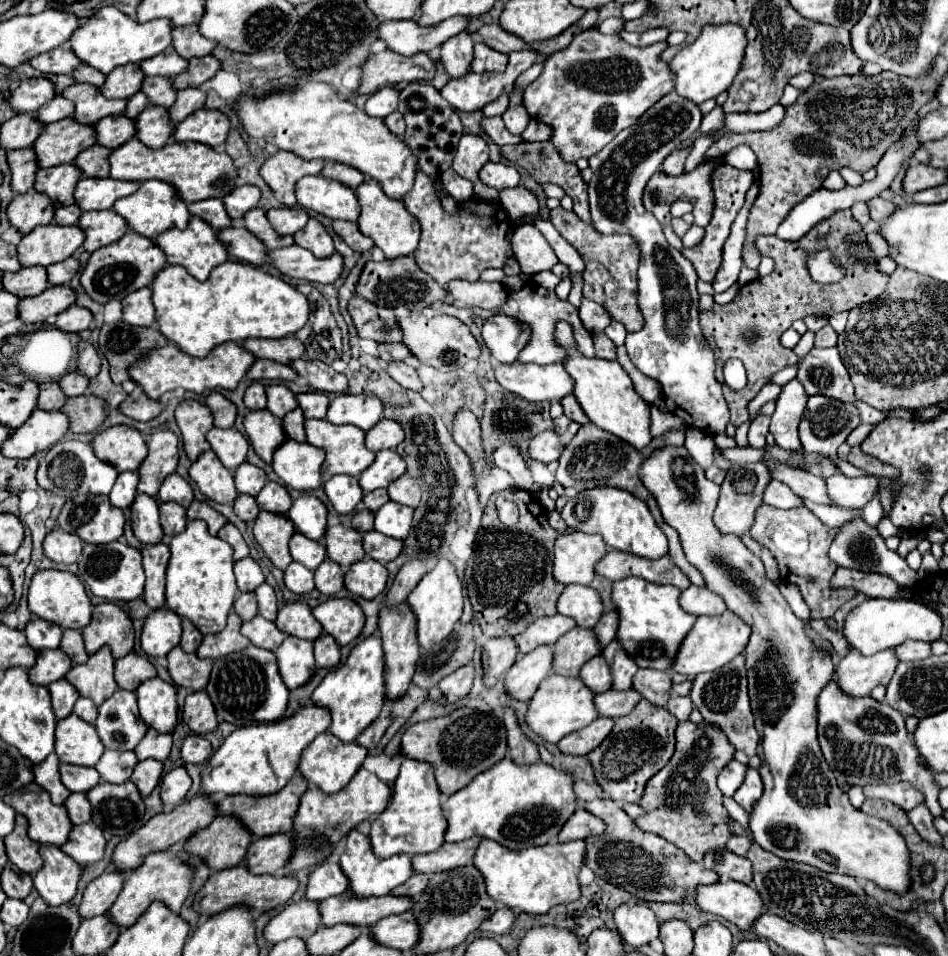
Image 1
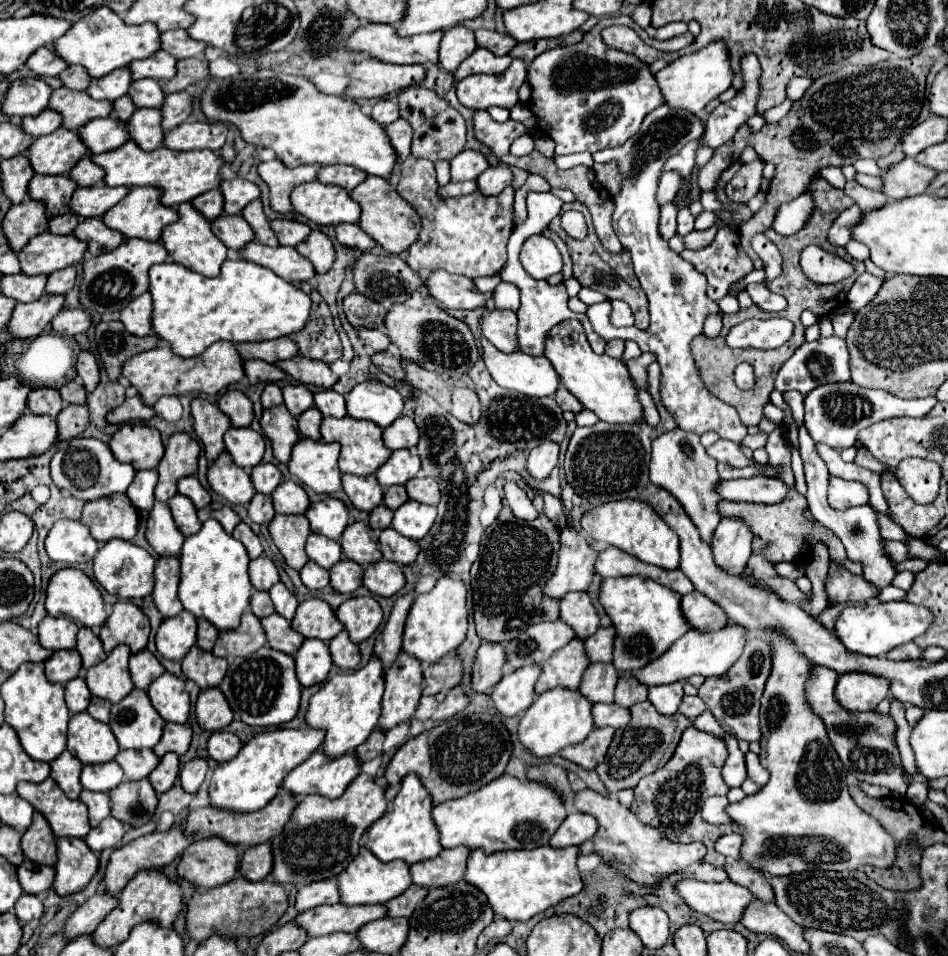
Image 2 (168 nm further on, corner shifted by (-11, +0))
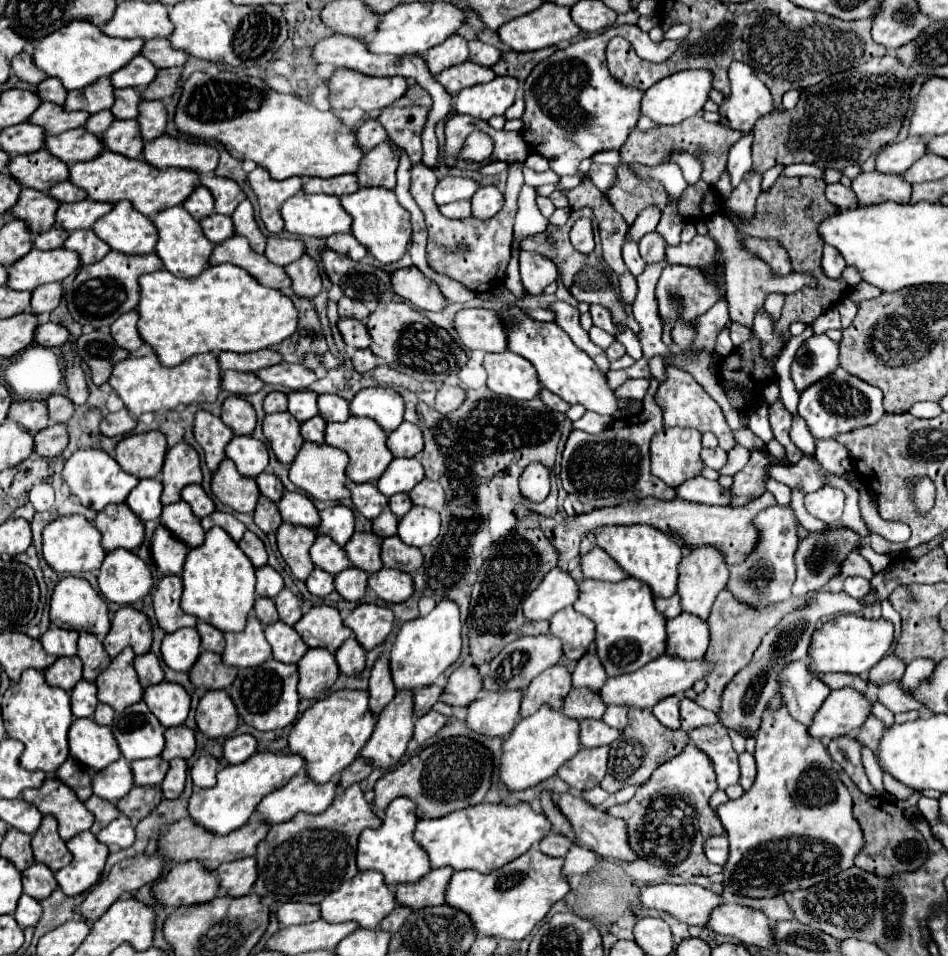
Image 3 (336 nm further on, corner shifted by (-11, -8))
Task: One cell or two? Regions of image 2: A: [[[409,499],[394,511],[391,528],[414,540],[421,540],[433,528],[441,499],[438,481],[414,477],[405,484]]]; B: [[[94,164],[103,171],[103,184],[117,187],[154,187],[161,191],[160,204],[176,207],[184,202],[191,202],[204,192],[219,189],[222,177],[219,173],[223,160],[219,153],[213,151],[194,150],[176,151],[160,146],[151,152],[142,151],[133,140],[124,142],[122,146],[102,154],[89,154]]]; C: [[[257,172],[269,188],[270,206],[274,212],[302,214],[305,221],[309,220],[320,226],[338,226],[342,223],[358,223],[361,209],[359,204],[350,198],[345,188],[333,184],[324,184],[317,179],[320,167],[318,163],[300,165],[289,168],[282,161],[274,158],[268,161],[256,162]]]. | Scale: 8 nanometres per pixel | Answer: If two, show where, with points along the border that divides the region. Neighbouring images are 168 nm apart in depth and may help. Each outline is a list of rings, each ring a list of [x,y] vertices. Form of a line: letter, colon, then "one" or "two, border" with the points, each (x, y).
A: two, border (409, 499), (423, 503), (436, 507)
B: one
C: two, border (317, 179), (299, 184), (290, 193), (289, 200), (293, 210)

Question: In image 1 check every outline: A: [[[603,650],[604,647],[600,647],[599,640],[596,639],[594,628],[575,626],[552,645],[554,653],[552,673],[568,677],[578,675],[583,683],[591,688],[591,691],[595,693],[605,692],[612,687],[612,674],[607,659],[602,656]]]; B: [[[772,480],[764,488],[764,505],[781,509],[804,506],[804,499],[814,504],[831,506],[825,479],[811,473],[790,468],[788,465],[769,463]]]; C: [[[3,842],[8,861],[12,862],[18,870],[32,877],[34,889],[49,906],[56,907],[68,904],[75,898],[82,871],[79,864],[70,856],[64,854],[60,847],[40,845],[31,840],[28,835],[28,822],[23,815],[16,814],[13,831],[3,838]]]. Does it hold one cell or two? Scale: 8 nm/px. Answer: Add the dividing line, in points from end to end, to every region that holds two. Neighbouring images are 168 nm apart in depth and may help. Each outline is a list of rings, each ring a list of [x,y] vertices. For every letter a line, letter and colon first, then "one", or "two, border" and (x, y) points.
A: two, border (601, 654), (598, 653), (591, 657), (579, 669), (578, 675)
B: two, border (773, 478), (783, 481), (803, 499)
C: two, border (40, 845), (38, 851), (42, 863), (41, 867), (32, 877)

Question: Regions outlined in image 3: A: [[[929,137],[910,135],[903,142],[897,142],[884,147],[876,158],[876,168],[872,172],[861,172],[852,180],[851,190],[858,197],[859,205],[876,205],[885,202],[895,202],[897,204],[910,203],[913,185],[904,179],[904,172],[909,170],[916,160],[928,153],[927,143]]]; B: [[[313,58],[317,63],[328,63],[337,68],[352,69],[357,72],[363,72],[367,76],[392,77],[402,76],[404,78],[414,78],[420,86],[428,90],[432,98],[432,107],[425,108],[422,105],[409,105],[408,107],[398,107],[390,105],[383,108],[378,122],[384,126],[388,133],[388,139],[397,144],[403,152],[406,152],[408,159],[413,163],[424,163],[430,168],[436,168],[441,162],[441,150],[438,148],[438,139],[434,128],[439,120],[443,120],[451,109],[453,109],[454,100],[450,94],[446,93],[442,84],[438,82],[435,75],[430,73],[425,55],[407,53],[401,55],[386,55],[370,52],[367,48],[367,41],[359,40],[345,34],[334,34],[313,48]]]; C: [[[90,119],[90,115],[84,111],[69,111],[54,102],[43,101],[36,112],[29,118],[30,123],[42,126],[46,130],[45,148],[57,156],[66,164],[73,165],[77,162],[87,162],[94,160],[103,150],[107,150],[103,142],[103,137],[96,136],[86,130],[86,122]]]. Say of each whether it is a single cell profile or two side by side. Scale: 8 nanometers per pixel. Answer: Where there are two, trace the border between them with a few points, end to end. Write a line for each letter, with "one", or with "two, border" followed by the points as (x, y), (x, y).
A: two, border (875, 170), (878, 169), (887, 173), (900, 173), (902, 175)
B: two, border (429, 108), (428, 118), (425, 121), (421, 137), (422, 162)
C: two, border (84, 126), (65, 131), (47, 136)

